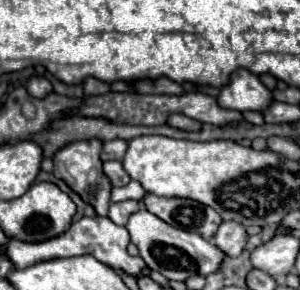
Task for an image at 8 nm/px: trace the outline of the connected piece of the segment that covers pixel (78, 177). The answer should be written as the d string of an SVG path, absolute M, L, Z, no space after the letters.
M78 140L78 142L70 142L64 146L64 154L62 148L52 156L54 162L54 176L64 180L74 192L78 192L88 204L92 204L98 212L98 216L108 216L108 206L110 206L110 180L104 176L102 172L102 162L100 162L100 148L102 142L100 140Z

